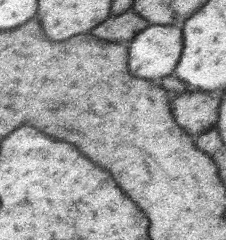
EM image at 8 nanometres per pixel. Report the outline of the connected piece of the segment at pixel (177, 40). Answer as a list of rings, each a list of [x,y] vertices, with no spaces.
[[[150,25],[132,39],[128,69],[142,79],[171,75],[182,47],[182,25]]]

